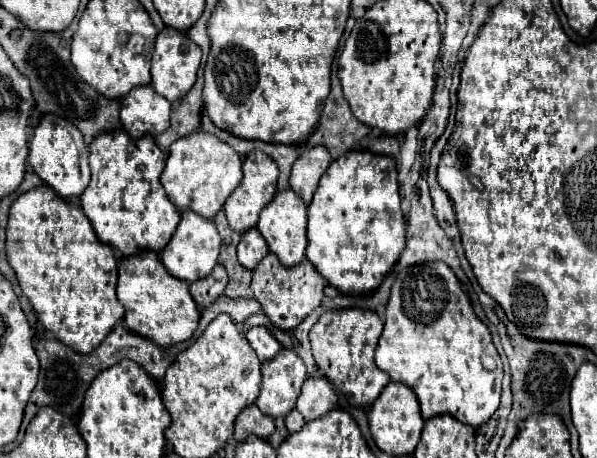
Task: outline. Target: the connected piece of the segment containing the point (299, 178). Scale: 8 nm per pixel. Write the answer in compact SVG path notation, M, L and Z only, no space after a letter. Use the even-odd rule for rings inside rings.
M317 145L303 153L291 171L291 189L309 205L313 199L313 193L319 185L321 175L327 171L331 163L331 155L323 145Z

